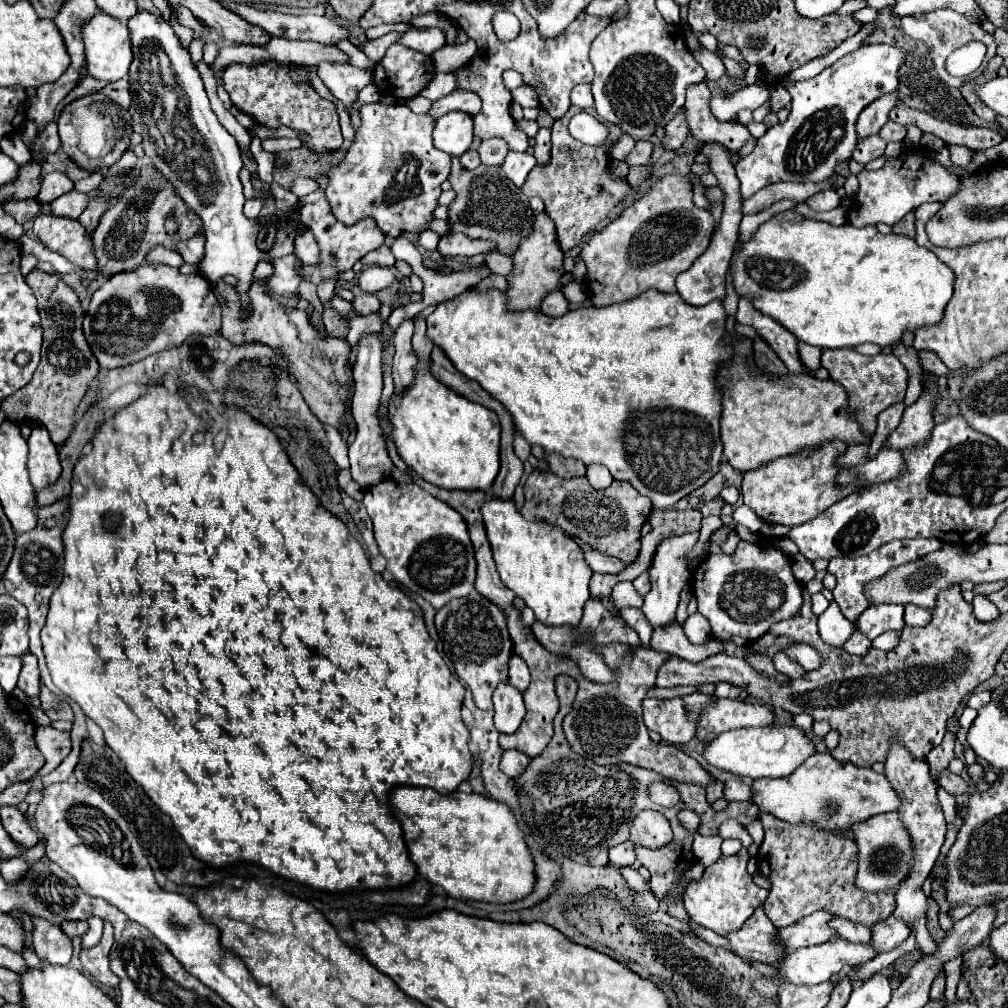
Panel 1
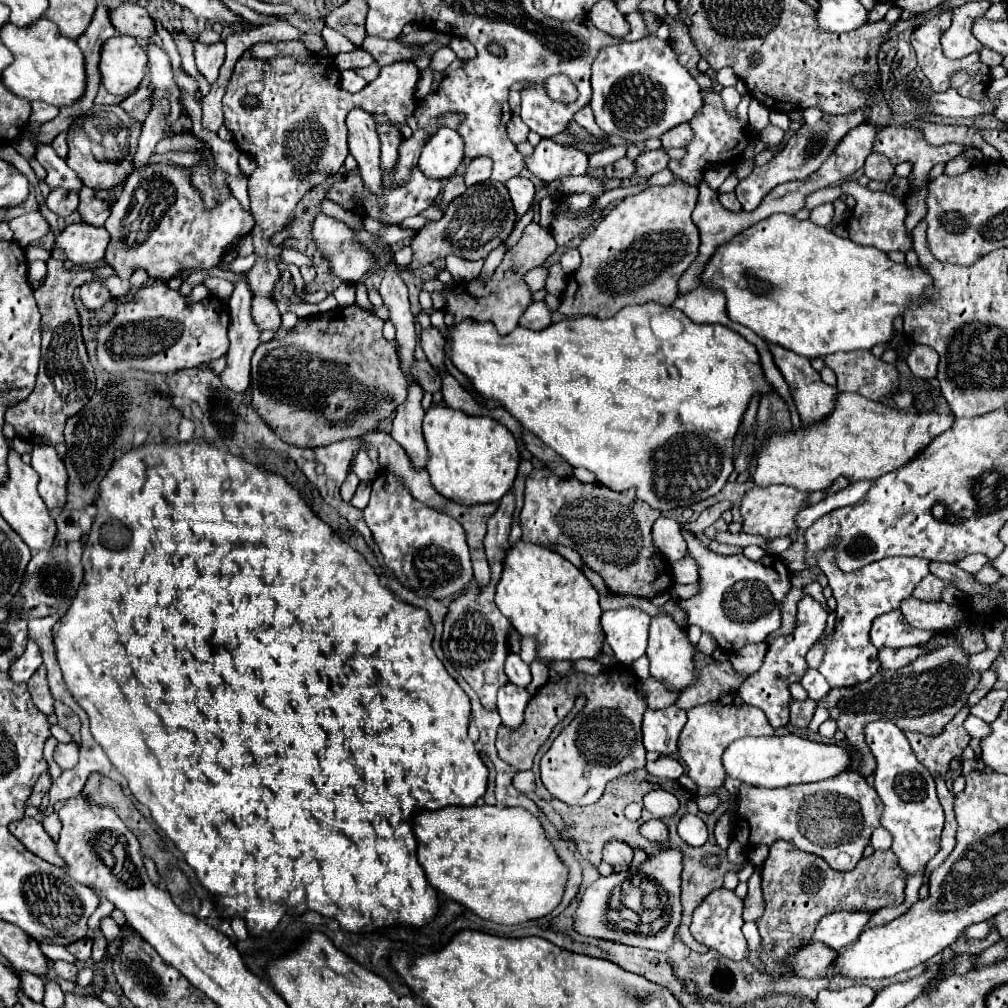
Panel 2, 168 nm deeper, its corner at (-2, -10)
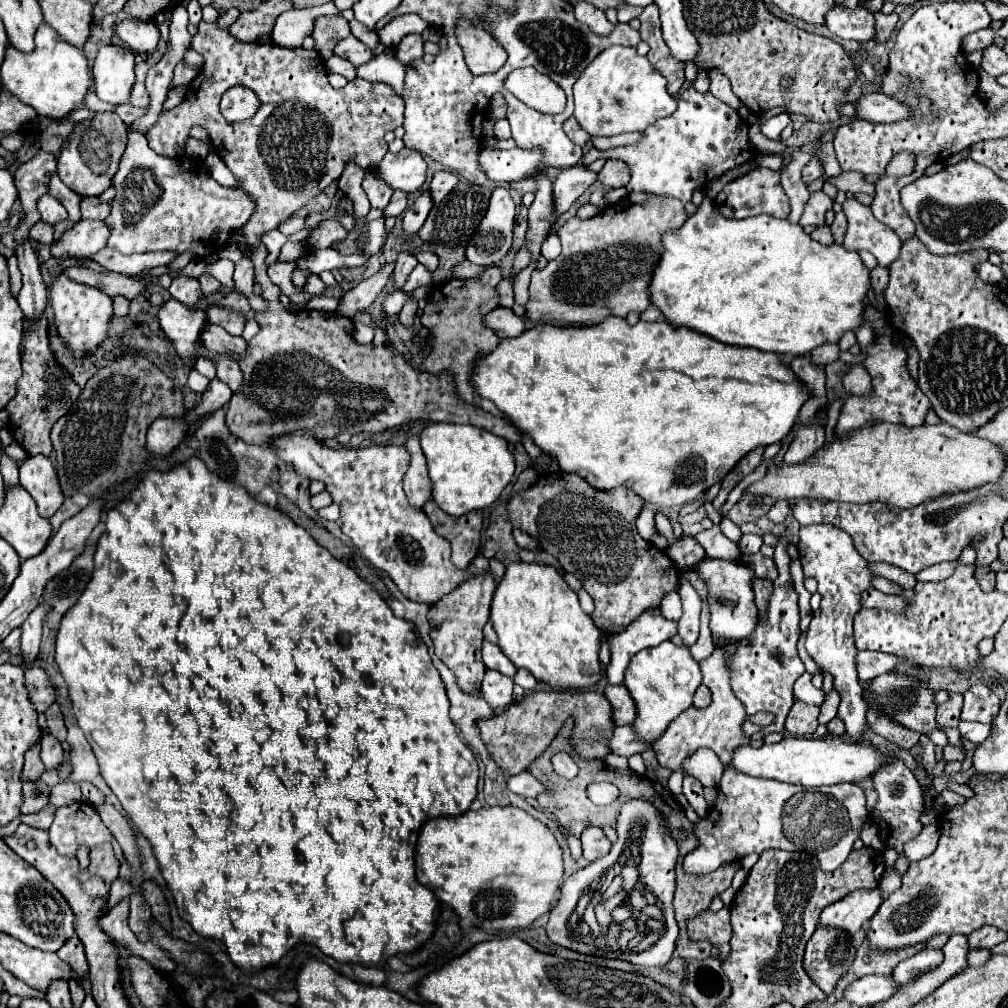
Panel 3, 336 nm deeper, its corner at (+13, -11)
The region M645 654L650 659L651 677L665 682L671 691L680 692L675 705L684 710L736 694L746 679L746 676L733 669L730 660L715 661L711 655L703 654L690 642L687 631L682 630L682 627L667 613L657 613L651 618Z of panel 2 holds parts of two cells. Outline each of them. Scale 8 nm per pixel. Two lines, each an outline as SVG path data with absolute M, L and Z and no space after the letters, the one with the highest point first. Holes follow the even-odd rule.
M657 613L651 618L646 656L650 659L650 674L657 681L665 682L673 692L685 691L695 681L695 645L688 639L687 631L675 622L670 614Z
M695 647L695 681L693 685L680 692L675 705L690 710L695 706L716 701L722 697L736 694L744 684L746 676L733 669L731 661L715 661Z

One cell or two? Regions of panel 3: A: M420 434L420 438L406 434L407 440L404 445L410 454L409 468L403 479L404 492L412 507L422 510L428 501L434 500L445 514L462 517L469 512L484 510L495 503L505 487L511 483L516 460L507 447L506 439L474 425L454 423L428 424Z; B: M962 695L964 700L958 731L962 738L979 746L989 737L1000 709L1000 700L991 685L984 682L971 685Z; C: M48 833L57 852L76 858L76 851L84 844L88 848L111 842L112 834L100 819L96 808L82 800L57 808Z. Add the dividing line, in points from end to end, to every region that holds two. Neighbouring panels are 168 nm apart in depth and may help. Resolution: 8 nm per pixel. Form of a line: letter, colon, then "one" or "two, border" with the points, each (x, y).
A: two, border (420, 438), (420, 447), (425, 458), (427, 473), (432, 483), (431, 494), (433, 499)
B: two, border (960, 721), (967, 720), (991, 724)
C: one

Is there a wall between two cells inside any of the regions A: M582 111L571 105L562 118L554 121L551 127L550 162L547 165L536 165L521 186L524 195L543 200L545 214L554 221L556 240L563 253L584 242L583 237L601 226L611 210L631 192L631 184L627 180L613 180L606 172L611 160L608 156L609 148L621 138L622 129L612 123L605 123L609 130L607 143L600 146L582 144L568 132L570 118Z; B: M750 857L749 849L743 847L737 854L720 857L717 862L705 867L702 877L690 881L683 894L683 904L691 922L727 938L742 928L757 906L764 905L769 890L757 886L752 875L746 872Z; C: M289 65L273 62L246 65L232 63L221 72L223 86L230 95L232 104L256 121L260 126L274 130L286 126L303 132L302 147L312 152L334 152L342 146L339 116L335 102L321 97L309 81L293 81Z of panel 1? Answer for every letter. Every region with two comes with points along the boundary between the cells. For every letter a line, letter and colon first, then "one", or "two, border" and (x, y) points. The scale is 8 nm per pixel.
A: one
B: one
C: one

